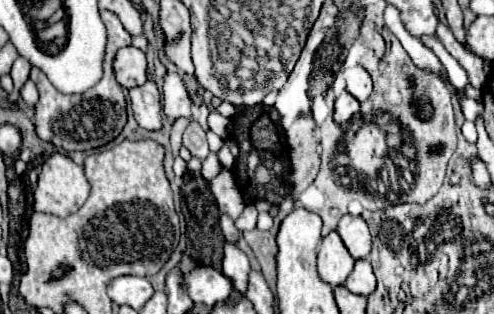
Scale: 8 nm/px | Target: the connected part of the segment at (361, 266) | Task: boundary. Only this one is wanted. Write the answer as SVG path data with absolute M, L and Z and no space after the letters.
M364 259L364 261L356 261L354 263L354 269L352 273L348 275L348 281L344 283L344 287L352 293L358 293L358 295L370 295L376 287L376 277L372 273L372 267L370 263Z

